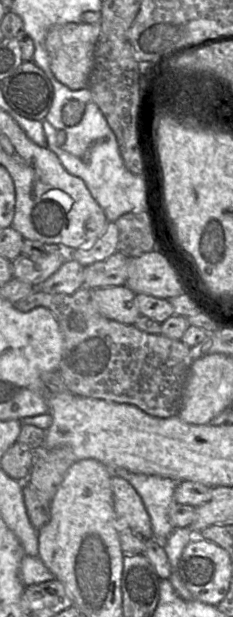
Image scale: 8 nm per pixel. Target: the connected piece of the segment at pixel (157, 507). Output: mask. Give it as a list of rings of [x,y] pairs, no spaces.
[[[124,468],[113,469],[113,474],[124,478],[135,488],[149,514],[154,538],[165,541],[174,530],[169,520],[169,509],[178,482],[167,477],[134,473]]]

